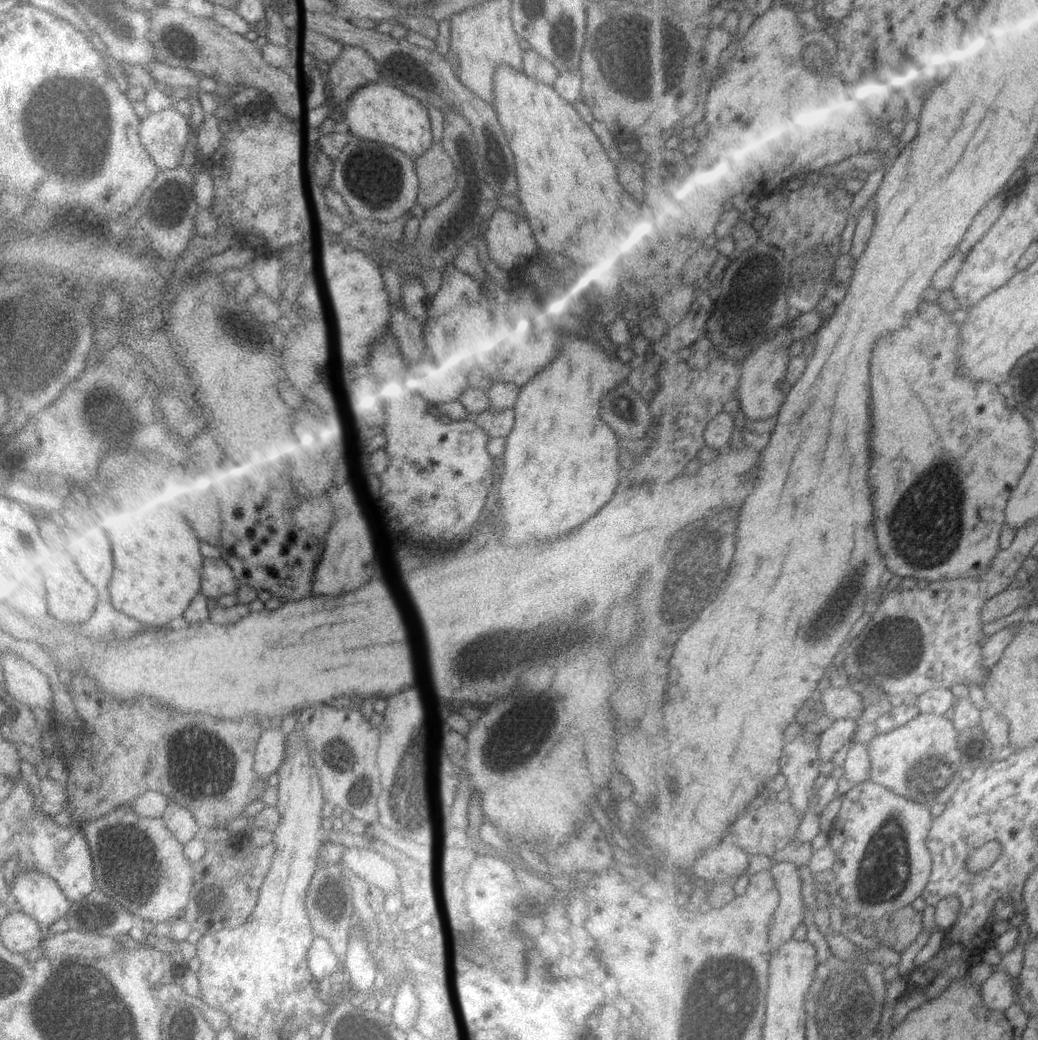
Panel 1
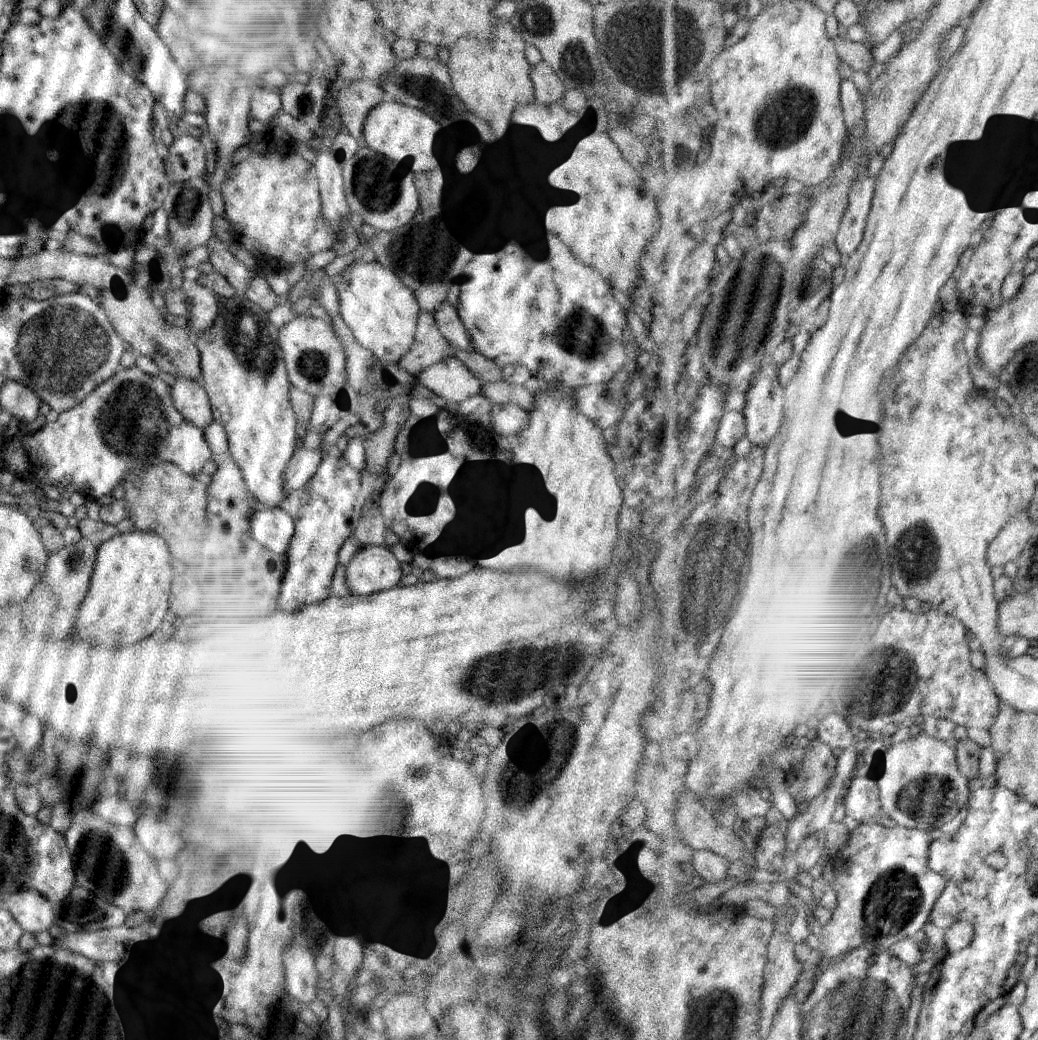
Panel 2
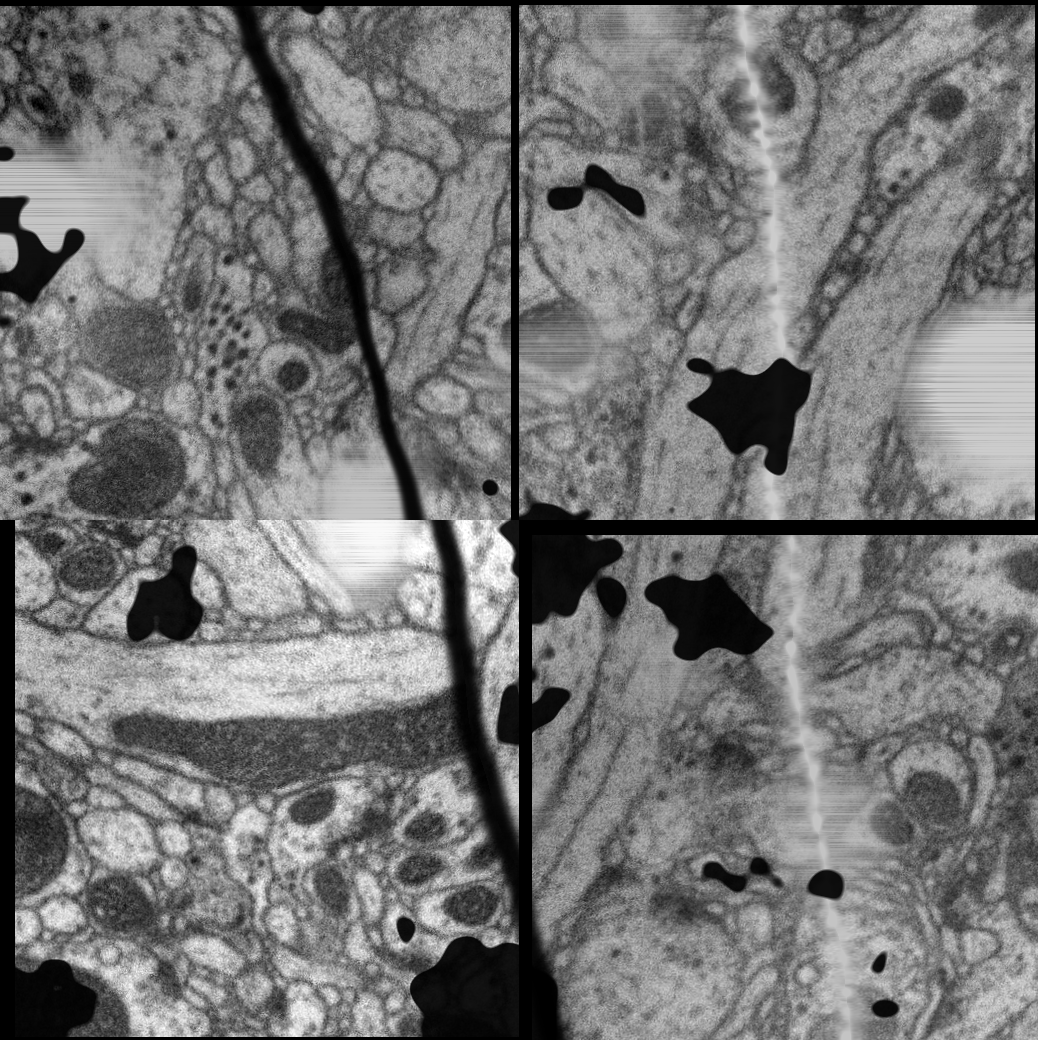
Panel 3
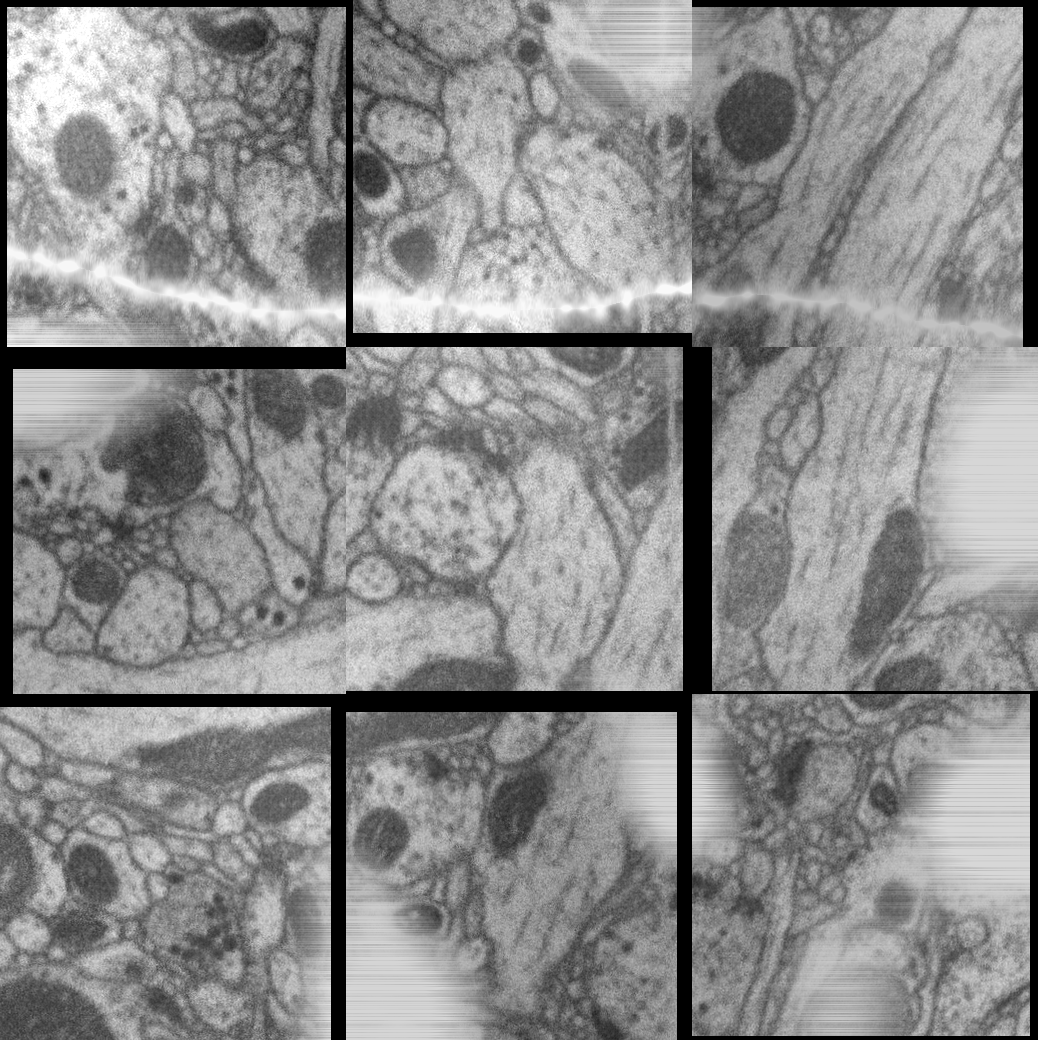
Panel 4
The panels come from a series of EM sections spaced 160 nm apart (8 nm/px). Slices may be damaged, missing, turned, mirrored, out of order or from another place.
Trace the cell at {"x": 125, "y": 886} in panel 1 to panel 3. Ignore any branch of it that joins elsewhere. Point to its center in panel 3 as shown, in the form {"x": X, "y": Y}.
{"x": 119, "y": 840}

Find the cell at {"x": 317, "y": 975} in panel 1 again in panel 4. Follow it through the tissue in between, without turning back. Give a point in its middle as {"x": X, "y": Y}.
{"x": 283, "y": 972}

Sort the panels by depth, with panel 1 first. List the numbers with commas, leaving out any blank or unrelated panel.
1, 2, 4, 3

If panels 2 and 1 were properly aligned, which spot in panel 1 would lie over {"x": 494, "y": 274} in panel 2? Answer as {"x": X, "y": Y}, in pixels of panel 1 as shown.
{"x": 482, "y": 291}

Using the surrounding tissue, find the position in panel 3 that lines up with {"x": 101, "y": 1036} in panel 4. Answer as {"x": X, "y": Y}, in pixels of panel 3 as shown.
{"x": 124, "y": 1012}

